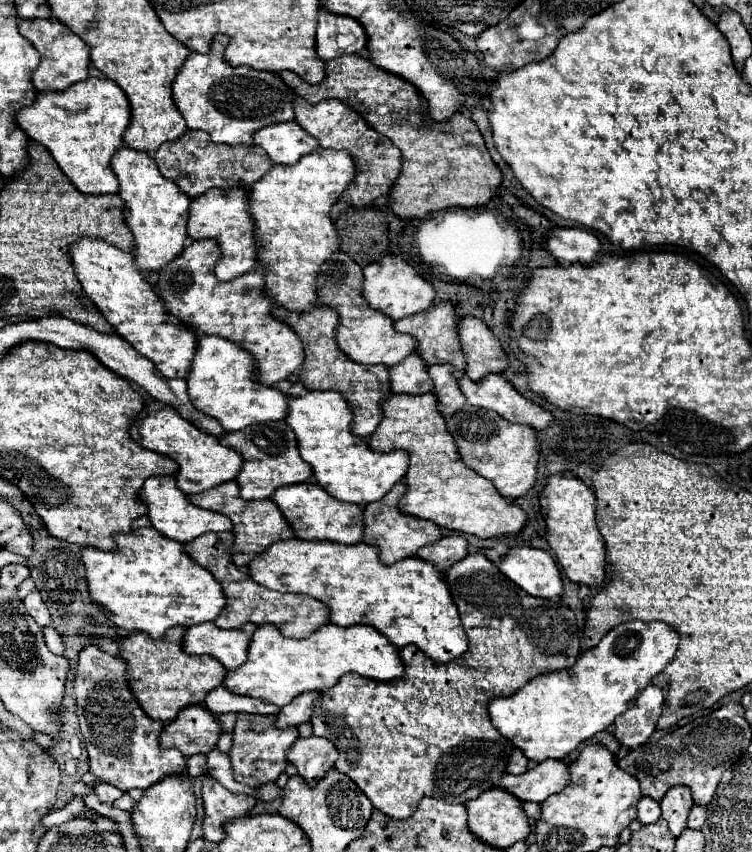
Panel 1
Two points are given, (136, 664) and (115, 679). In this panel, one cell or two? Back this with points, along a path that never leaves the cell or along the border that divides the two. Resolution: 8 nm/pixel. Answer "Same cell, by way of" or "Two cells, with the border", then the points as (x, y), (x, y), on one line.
Two cells, with the border (118, 656), (126, 662), (127, 682), (129, 683), (129, 688), (132, 688), (135, 700), (141, 705), (141, 710), (151, 720), (164, 723)

